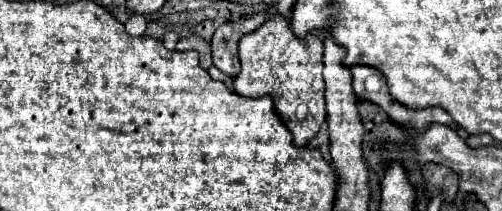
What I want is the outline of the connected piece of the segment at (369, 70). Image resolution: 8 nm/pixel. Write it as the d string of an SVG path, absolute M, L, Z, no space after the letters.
M352 66L350 70L352 70L354 92L356 92L356 94L366 94L366 90L364 90L364 80L366 80L368 76L374 74L374 76L378 76L378 78L384 78L380 70L374 70L374 66Z

